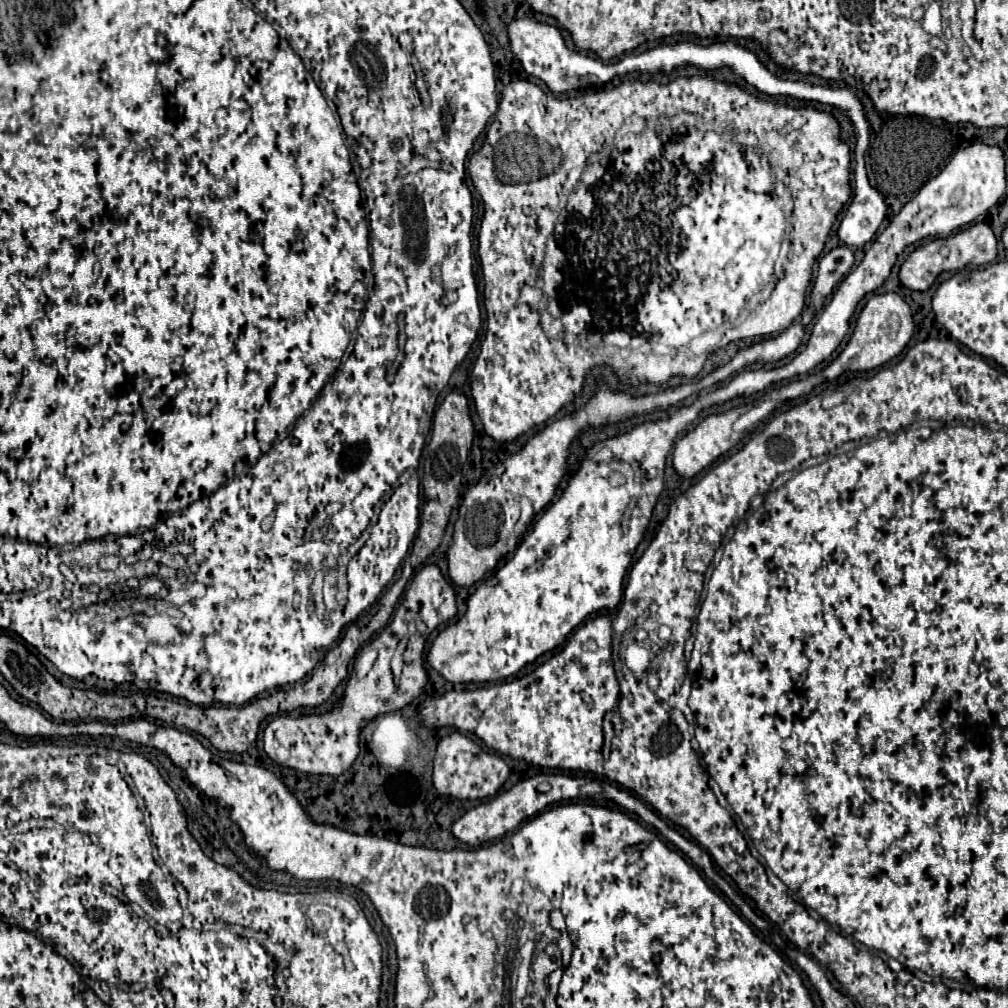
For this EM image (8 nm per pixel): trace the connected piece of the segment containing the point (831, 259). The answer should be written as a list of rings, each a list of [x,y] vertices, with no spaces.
[[[836,247],[818,261],[818,275],[812,285],[812,315],[824,307],[826,297],[834,291],[834,287],[842,281],[852,265],[854,255],[848,247]]]

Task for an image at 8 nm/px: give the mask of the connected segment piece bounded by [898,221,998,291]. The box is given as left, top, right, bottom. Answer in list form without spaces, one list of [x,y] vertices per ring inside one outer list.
[[[980,221],[980,223],[970,225],[964,231],[958,231],[954,235],[946,237],[946,239],[932,239],[926,245],[914,249],[906,257],[906,261],[900,265],[898,277],[900,277],[902,285],[906,285],[908,289],[926,291],[942,271],[958,271],[966,265],[992,263],[996,259],[996,249],[998,249],[998,243],[996,243],[996,237],[994,237],[992,229],[988,227],[988,223]]]

